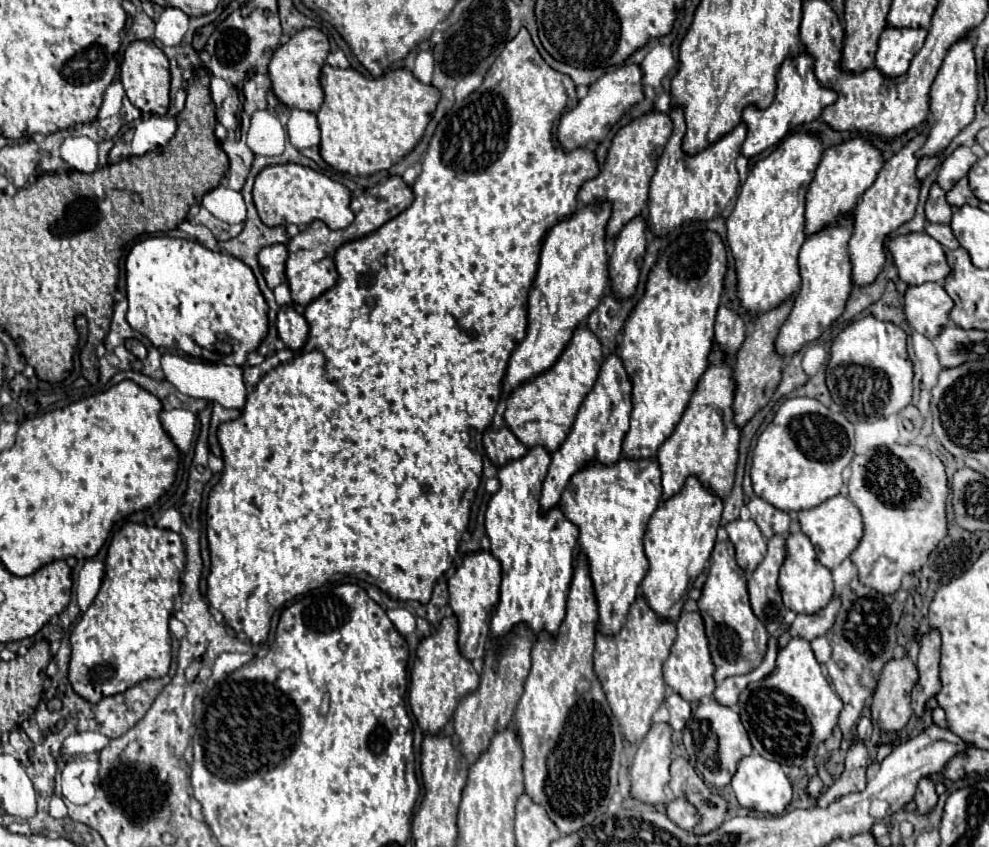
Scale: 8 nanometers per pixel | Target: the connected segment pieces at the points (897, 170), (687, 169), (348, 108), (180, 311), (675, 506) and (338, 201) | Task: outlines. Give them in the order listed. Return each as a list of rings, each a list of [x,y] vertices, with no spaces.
[[[927,123],[925,129],[917,137],[913,137],[899,153],[895,153],[891,159],[885,161],[875,183],[863,193],[861,201],[853,211],[855,223],[853,223],[853,237],[849,241],[849,257],[853,265],[853,283],[857,285],[867,285],[879,275],[885,263],[885,253],[883,253],[885,237],[915,215],[915,207],[919,201],[919,179],[915,175],[915,167],[919,161],[917,151],[927,141],[929,129],[931,123]]]
[[[675,105],[669,113],[673,119],[673,133],[665,143],[665,151],[659,157],[657,171],[651,179],[649,189],[649,213],[647,221],[655,227],[657,235],[663,235],[685,221],[701,219],[709,221],[723,213],[727,203],[737,195],[739,189],[739,173],[735,169],[735,159],[741,153],[741,145],[747,137],[747,125],[739,123],[733,131],[705,147],[695,155],[687,155],[683,151],[683,137],[685,137],[685,115],[683,107]]]
[[[323,65],[319,81],[325,93],[325,101],[317,111],[317,121],[321,127],[319,153],[323,161],[329,163],[333,169],[349,175],[359,175],[359,177],[385,171],[393,167],[401,157],[405,157],[423,137],[423,131],[431,121],[435,113],[435,105],[439,101],[439,91],[433,85],[425,85],[419,79],[415,79],[409,69],[395,69],[395,71],[387,71],[377,79],[367,79],[351,67],[335,69]]]
[[[147,237],[133,245],[125,261],[127,279],[127,323],[143,333],[157,349],[175,347],[191,357],[199,357],[209,363],[243,365],[247,355],[259,347],[267,335],[267,303],[259,291],[257,279],[243,261],[211,251],[197,241],[173,239],[173,237]]]
[[[689,475],[681,487],[681,491],[677,495],[673,495],[671,499],[661,501],[661,505],[657,507],[657,511],[651,515],[651,521],[647,525],[645,531],[645,555],[649,559],[649,571],[641,583],[641,589],[647,597],[649,607],[661,615],[667,617],[671,621],[679,619],[679,613],[683,609],[683,603],[691,591],[691,585],[695,581],[695,577],[705,569],[705,563],[713,551],[715,545],[715,537],[717,537],[717,529],[719,529],[719,521],[721,521],[721,513],[723,513],[723,499],[719,499],[719,495],[715,495],[709,487],[705,487],[697,475]]]
[[[283,163],[265,167],[253,185],[253,201],[259,213],[259,219],[267,223],[267,227],[277,227],[293,223],[293,225],[309,225],[315,219],[325,221],[331,229],[343,229],[353,223],[355,215],[349,209],[351,193],[345,185],[329,179],[323,173],[317,173],[309,167],[301,167],[297,163]]]

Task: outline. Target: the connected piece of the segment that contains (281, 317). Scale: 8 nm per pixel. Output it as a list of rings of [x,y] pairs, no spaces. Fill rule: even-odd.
[[[283,305],[277,313],[277,331],[283,343],[295,351],[303,347],[309,333],[309,323],[293,305]]]

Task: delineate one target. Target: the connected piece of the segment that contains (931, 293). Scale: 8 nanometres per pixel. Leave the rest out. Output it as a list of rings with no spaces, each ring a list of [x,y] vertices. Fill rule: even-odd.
[[[923,283],[919,287],[907,287],[905,295],[905,319],[917,333],[927,339],[935,339],[939,331],[949,323],[949,311],[953,299],[939,283]]]

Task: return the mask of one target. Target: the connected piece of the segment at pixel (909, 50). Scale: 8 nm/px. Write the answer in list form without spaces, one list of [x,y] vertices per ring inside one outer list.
[[[885,27],[879,37],[879,49],[875,57],[875,67],[885,77],[899,77],[909,69],[913,55],[923,47],[927,29],[909,27]]]

